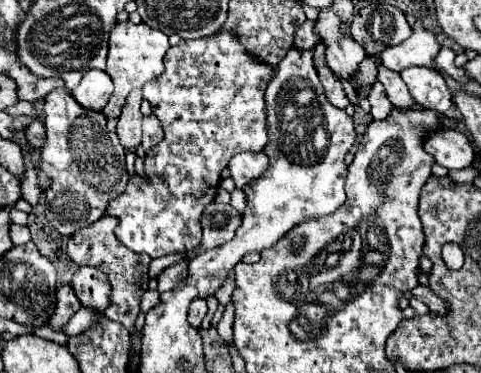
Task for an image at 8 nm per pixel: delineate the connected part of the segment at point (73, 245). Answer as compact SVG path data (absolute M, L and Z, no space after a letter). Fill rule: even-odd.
M101 217L93 225L79 229L77 233L73 233L69 237L67 253L77 265L97 267L99 271L103 271L107 275L107 279L111 283L111 303L105 309L105 317L109 317L111 321L123 323L127 329L133 329L135 319L139 315L141 295L147 291L149 257L139 255L139 253L131 253L129 249L123 249L123 245L119 245L119 241L115 241L113 229L115 229L115 219L113 217Z

